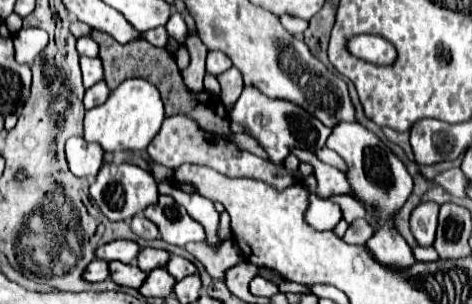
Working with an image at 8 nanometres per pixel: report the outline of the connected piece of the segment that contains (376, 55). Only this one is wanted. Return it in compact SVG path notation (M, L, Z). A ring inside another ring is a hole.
M354 35L346 41L346 49L354 57L366 59L374 65L392 65L392 61L396 61L396 49L378 35Z

